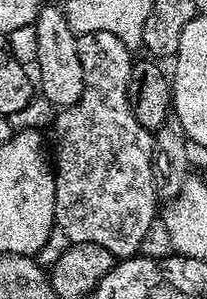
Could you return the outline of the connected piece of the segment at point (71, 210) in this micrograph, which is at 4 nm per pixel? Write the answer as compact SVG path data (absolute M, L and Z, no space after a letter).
M90 32L89 34L81 34L77 37L76 43L78 44L78 60L82 64L82 72L84 73L84 91L73 106L61 109L54 118L56 134L60 137L60 143L56 146L56 158L54 154L54 173L56 176L56 195L54 196L55 225L61 232L66 234L71 243L85 242L86 244L98 244L102 248L106 248L106 252L110 252L113 259L123 260L133 257L139 251L136 249L143 244L144 237L147 236L148 229L152 226L152 221L155 218L157 221L158 218L158 206L156 210L158 197L154 180L151 176L153 135L146 128L142 128L142 124L138 124L138 120L134 120L134 112L130 112L128 85L130 84L130 68L134 61L133 51L128 50L126 44L122 44L122 40L118 40L118 36L114 36L114 32Z

